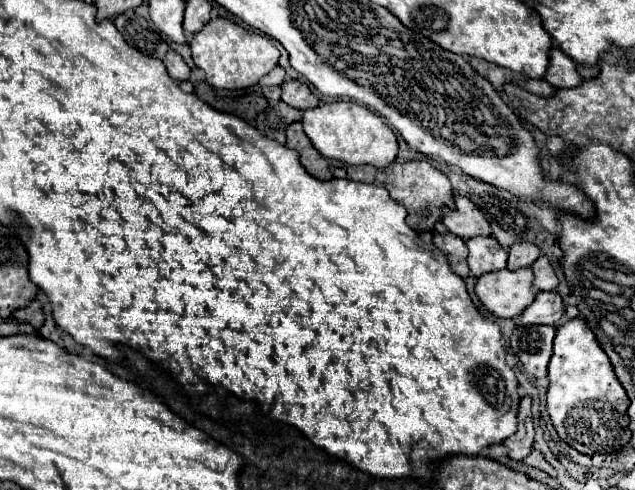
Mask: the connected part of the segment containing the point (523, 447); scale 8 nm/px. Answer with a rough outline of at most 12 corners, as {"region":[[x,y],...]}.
{"region":[[531,397],[517,411],[517,431],[503,441],[507,455],[519,461],[533,443]]}

